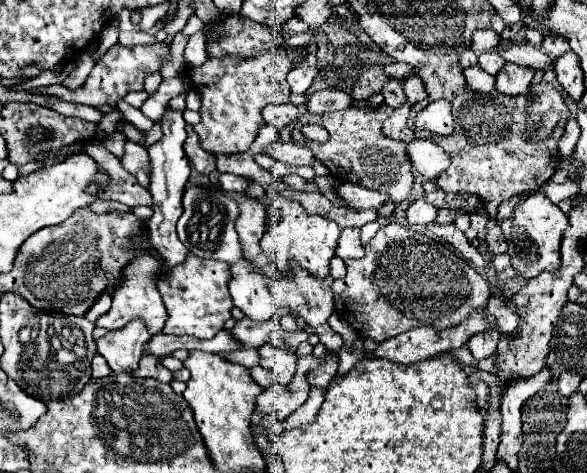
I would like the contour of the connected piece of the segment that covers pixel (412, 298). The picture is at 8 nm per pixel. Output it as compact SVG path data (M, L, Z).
M392 219L388 225L378 229L378 233L368 241L368 245L364 245L366 255L362 259L344 261L348 271L346 277L332 283L336 313L344 321L348 321L360 337L372 337L378 343L414 327L432 327L436 331L452 329L462 321L466 321L468 315L474 311L482 313L484 321L490 327L494 327L496 319L486 309L486 303L490 299L490 289L484 277L470 265L470 261L466 261L456 249L432 241L414 229L412 229L412 237L404 237L404 241L400 241L400 233L396 233L396 229L404 229L404 227L406 227L404 223Z

